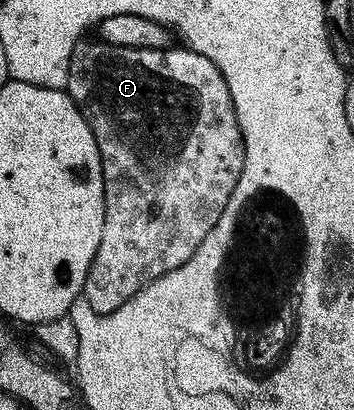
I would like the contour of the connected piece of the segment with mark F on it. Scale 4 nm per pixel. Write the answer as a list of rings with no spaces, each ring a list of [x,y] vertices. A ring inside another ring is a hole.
[[[81,39],[67,56],[67,62],[69,62],[67,92],[71,100],[77,104],[77,110],[89,120],[89,126],[95,135],[95,143],[99,147],[99,155],[101,156],[103,187],[105,188],[103,235],[99,239],[95,259],[91,259],[91,267],[87,271],[83,290],[83,296],[87,299],[87,303],[91,303],[91,311],[96,313],[110,313],[123,307],[123,303],[127,303],[127,299],[131,299],[131,295],[135,295],[142,287],[150,285],[152,281],[171,271],[175,271],[175,267],[187,263],[187,259],[191,259],[191,255],[195,255],[199,243],[203,243],[203,239],[207,239],[207,231],[211,231],[211,227],[215,227],[215,223],[219,223],[219,215],[223,215],[231,191],[235,191],[235,183],[243,171],[245,144],[241,142],[241,128],[233,110],[233,103],[229,98],[229,89],[225,86],[221,72],[217,70],[211,59],[196,56],[193,50],[188,47],[180,48],[129,49],[123,46],[109,45],[100,39],[93,39],[93,41]],[[177,73],[190,73],[193,77],[201,76],[201,86],[193,85],[190,89],[180,89],[177,86]]]

